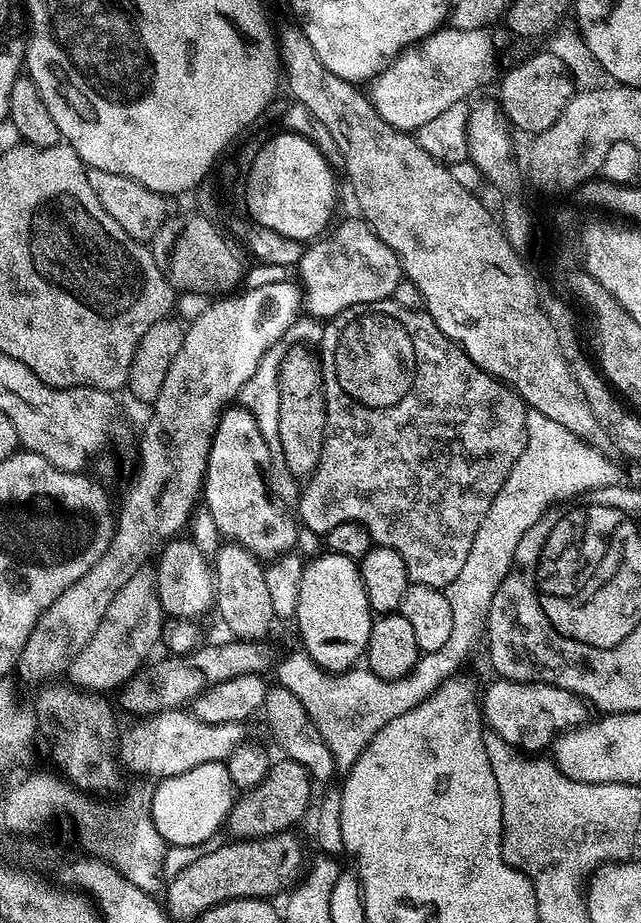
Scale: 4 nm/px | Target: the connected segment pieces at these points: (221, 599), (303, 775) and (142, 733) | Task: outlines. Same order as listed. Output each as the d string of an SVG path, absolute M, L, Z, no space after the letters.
M221 543L214 557L214 597L220 620L237 640L263 640L276 620L266 587L265 565L242 546Z
M287 758L273 763L268 776L260 784L247 789L233 803L226 819L226 830L236 840L260 840L263 836L275 836L278 832L295 829L295 824L304 816L308 799L312 796L313 781L304 766Z
M188 710L153 712L137 719L133 728L123 729L118 740L118 760L132 772L141 772L142 777L172 777L184 774L202 763L215 760L227 761L232 749L237 747L236 724L211 724L202 722Z

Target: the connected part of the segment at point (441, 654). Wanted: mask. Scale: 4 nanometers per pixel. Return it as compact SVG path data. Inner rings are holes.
M529 410L526 430L528 437L522 454L514 462L502 490L498 490L494 502L490 502L490 510L486 510L486 518L482 518L478 534L474 534L470 554L466 554L466 563L462 570L458 570L458 578L443 589L450 602L450 614L454 614L450 639L438 650L423 653L416 666L402 679L378 678L364 666L348 669L345 671L348 688L344 688L344 704L340 704L336 712L320 712L318 718L310 721L313 731L328 746L339 773L347 773L352 768L382 726L420 705L438 685L461 669L459 667L475 646L476 639L479 636L481 639L485 631L488 611L498 586L502 586L508 573L513 571L518 542L522 542L524 535L544 519L549 509L561 502L583 497L593 488L614 488L621 483L618 465L607 460L599 447L579 440L574 433L566 430L566 426L558 426L554 418Z

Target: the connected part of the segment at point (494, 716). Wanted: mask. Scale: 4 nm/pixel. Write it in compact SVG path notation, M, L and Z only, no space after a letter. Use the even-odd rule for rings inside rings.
M503 678L493 681L488 693L482 696L483 719L491 731L525 753L539 753L539 748L546 747L548 743L549 747L557 734L571 732L589 719L590 708L585 701L552 684L522 684L519 680Z

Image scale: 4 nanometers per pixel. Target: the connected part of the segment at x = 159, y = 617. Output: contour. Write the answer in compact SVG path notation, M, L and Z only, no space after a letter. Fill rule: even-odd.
M144 562L137 567L136 572L130 574L130 578L123 584L119 590L114 594L114 598L110 602L108 606L106 606L106 612L104 617L100 622L98 622L98 628L94 630L94 634L90 638L88 642L86 642L86 646L82 649L77 656L72 658L72 663L68 665L66 669L67 676L69 675L73 680L71 680L78 688L82 690L87 690L92 694L101 694L100 692L104 692L107 688L113 688L113 690L119 689L121 686L128 683L129 680L132 679L133 676L136 675L137 672L140 671L142 665L149 659L148 655L152 652L152 647L155 646L156 643L161 643L161 627L166 618L166 613L163 608L160 606L160 593L156 590L156 570L155 567L151 563Z

